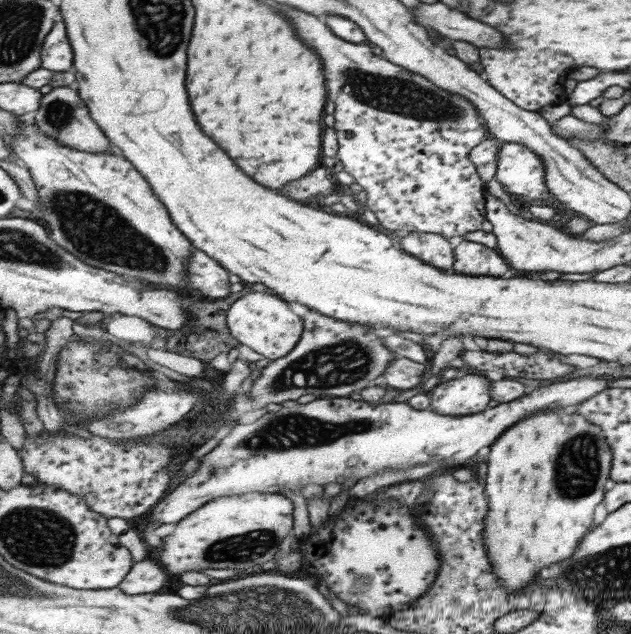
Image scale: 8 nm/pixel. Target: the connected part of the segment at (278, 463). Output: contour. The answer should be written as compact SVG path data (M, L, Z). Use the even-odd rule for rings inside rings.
M581 376L567 382L551 383L532 390L531 394L520 396L515 400L499 403L495 407L485 407L481 412L465 416L443 416L435 411L415 410L406 402L379 403L379 406L349 398L323 398L306 404L282 404L276 411L268 410L256 421L247 424L235 424L229 434L203 457L201 468L194 475L189 475L176 490L168 494L148 514L147 520L159 524L177 524L185 516L190 516L195 510L201 509L215 498L229 497L247 492L275 492L281 486L301 488L308 484L321 487L338 482L357 482L361 478L377 474L380 470L405 471L415 464L424 465L434 460L434 465L463 464L482 446L489 446L507 427L530 414L551 409L571 409L585 402L588 398L599 394L607 388L607 380L595 376Z

